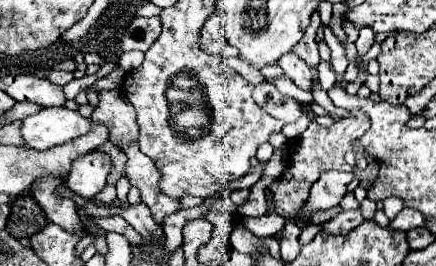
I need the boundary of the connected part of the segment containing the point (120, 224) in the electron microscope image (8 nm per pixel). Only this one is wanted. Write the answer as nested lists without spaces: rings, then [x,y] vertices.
[[[113,216],[108,218],[101,217],[87,217],[87,221],[97,227],[97,229],[103,229],[103,231],[115,231],[115,233],[121,233],[125,235],[131,243],[147,243],[147,239],[143,239],[139,233],[135,233],[131,229],[131,225],[127,225],[127,222],[121,216]]]

